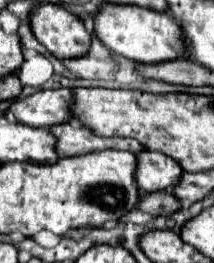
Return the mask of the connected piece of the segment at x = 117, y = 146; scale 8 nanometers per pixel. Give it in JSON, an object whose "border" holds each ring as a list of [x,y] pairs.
{"border":[[[77,122],[59,124],[57,128],[51,128],[51,132],[57,136],[59,156],[65,158],[99,152],[99,150],[127,150],[133,154],[145,152],[145,148],[133,138],[101,138]]]}

